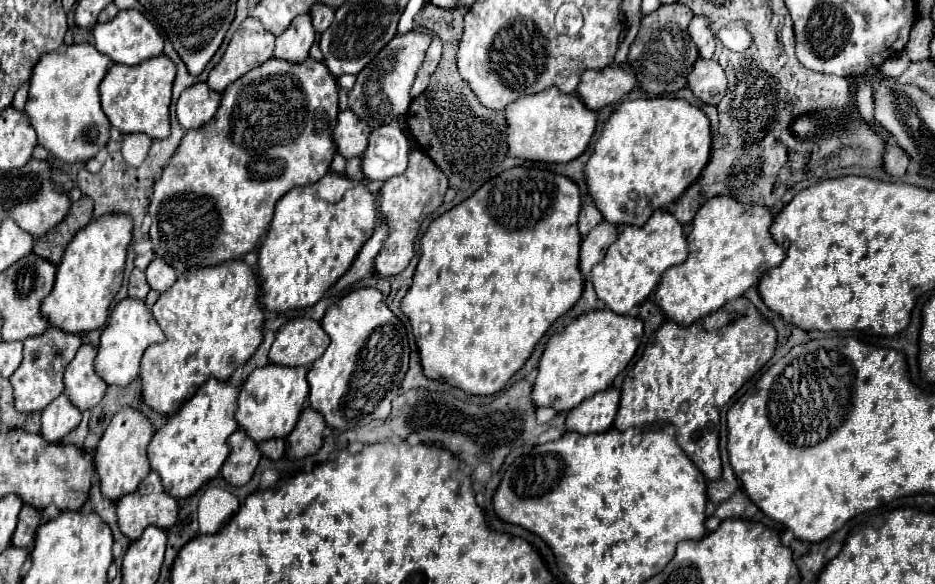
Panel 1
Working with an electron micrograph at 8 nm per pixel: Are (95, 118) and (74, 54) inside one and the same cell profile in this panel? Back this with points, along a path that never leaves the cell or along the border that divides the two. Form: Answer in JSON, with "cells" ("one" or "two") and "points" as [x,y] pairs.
{"cells":"one","points":[[94,111],[89,104],[98,70]]}

